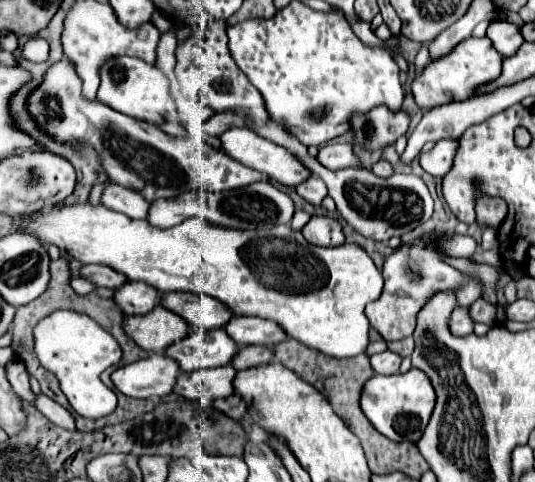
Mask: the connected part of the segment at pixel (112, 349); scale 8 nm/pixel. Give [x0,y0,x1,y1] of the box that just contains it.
[35,310,121,418]

